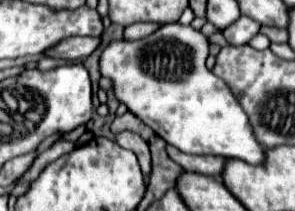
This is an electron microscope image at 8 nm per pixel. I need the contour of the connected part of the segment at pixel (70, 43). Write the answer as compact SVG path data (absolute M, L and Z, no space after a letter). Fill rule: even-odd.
M68 37L62 39L62 43L56 43L52 51L44 51L44 57L52 59L86 59L96 47L100 39L98 37Z

